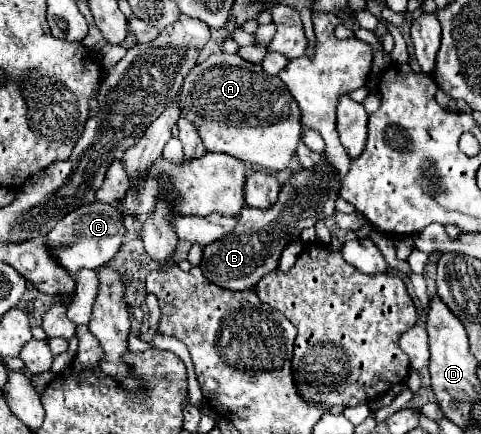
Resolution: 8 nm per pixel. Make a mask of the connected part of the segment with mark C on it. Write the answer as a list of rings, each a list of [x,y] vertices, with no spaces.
[[[93,202],[93,204],[85,204],[77,210],[73,210],[73,214],[67,214],[65,218],[61,218],[61,222],[57,222],[57,226],[47,234],[47,242],[49,242],[53,256],[59,260],[59,264],[69,274],[75,274],[81,268],[95,270],[95,268],[107,264],[119,252],[123,234],[125,234],[125,226],[123,226],[121,210],[111,204]]]

